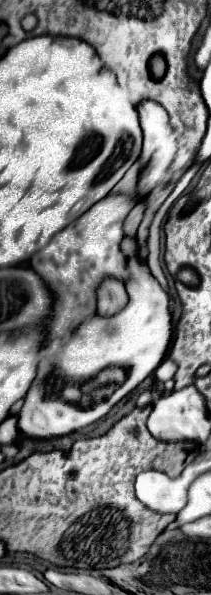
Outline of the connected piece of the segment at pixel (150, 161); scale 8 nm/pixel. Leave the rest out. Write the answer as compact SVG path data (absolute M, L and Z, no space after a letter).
M141 100L137 104L137 112L139 112L139 122L141 122L141 130L143 130L143 152L141 152L141 176L139 176L139 184L137 190L141 196L147 196L165 176L169 164L173 162L175 154L179 152L179 138L183 138L175 128L171 128L169 124L169 116L165 112L163 106L159 106L153 100Z

